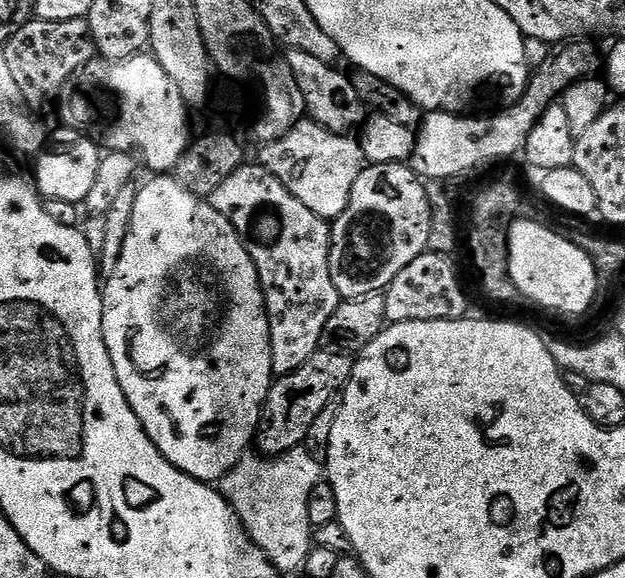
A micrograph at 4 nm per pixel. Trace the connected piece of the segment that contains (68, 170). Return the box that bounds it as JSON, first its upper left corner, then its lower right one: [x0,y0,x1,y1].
[34,126,102,206]

